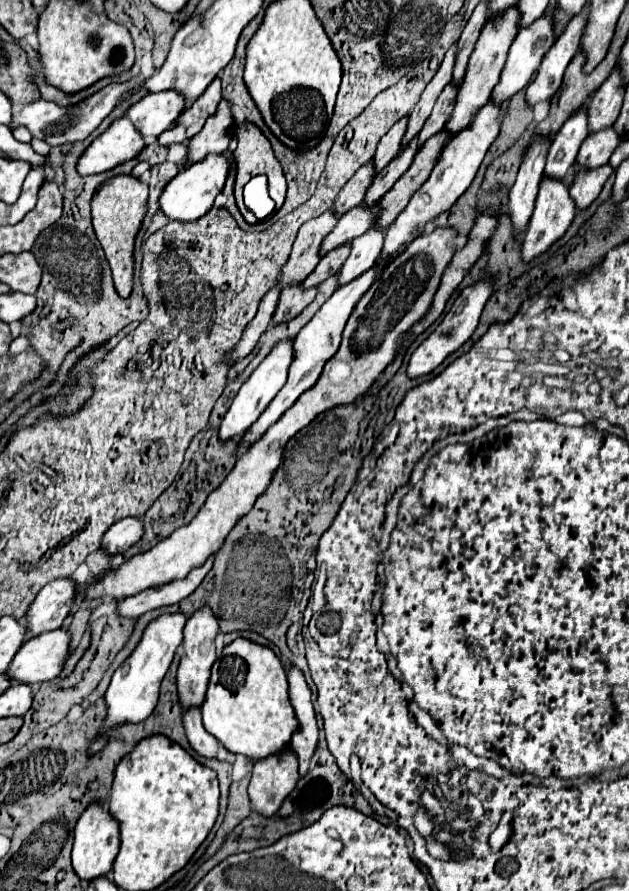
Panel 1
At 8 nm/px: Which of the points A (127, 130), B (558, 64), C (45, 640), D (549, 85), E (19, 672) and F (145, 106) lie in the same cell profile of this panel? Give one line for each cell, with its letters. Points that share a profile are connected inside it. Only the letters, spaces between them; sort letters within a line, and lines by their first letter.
A
B D
C E
F

